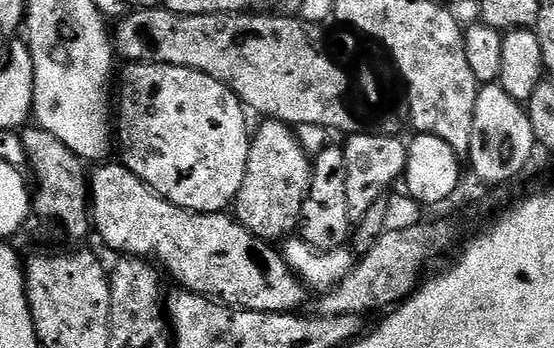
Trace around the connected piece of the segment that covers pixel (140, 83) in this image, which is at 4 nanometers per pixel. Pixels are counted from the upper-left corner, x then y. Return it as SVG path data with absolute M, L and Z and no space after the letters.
M132 63L127 68L118 77L118 149L120 145L123 165L162 199L178 207L195 213L225 212L235 202L242 179L246 179L250 128L240 98L218 83L218 79L186 67Z

